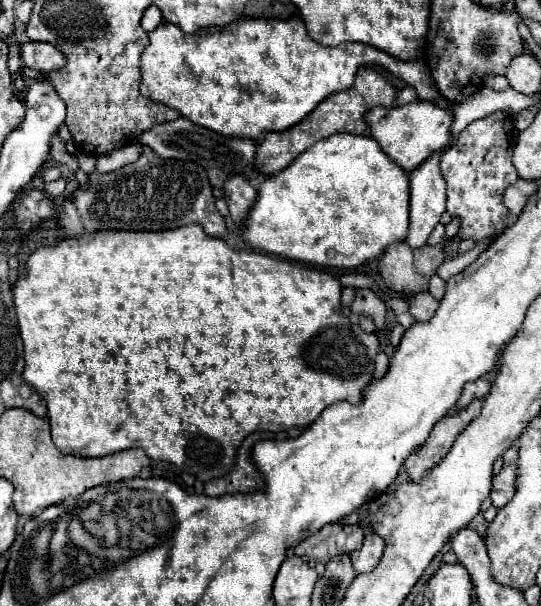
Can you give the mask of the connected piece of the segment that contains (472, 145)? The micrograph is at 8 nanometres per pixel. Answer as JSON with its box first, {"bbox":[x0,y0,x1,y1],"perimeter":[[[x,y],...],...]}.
{"bbox":[440,112,518,242],"perimeter":[[[494,112],[486,118],[468,124],[458,140],[444,150],[440,158],[440,172],[448,186],[446,210],[452,218],[460,218],[458,238],[482,242],[486,238],[498,236],[504,230],[508,218],[508,208],[502,202],[502,192],[508,184],[518,180],[518,172],[512,164],[512,150],[518,132],[512,118],[504,112]]]}

